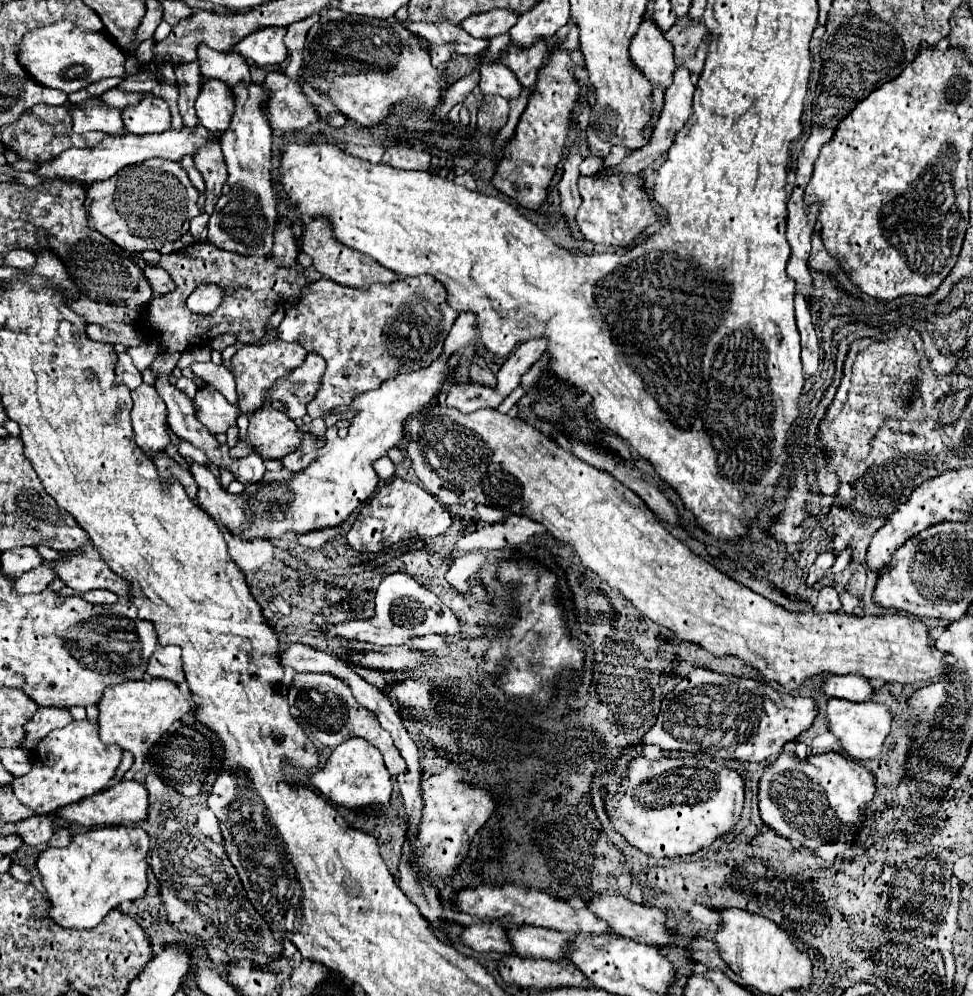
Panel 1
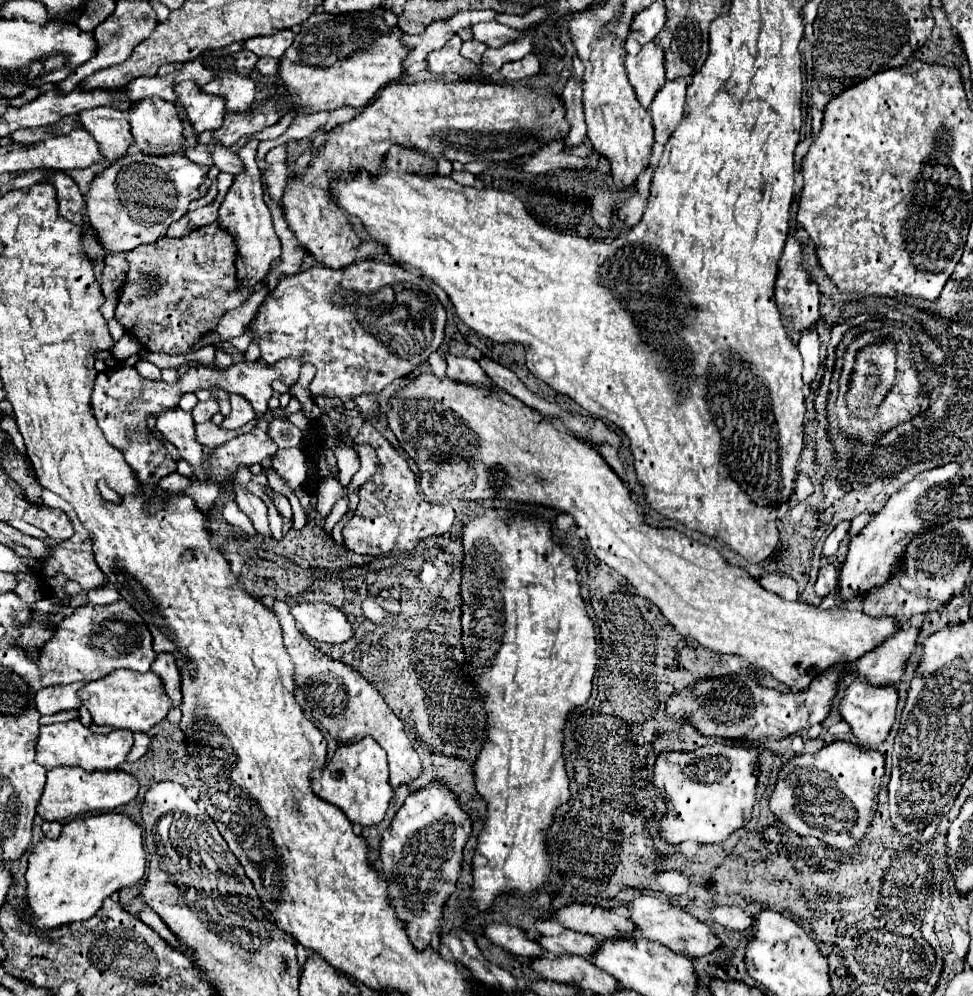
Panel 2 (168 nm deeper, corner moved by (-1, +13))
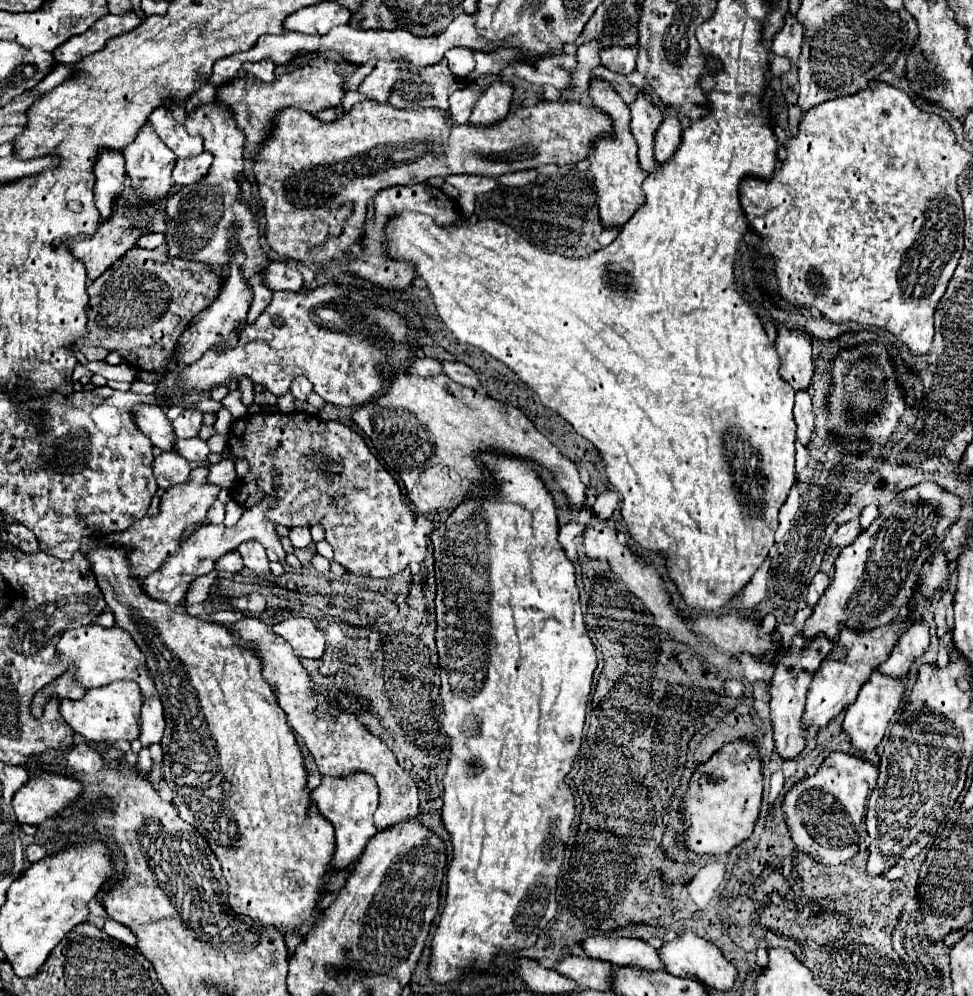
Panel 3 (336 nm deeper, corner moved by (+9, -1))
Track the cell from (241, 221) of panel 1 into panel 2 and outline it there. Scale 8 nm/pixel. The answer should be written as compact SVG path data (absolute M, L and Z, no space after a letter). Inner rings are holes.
M249 140L245 146L239 148L237 156L243 162L243 172L235 174L233 186L229 188L225 200L219 206L219 220L217 220L219 226L235 238L239 258L245 264L249 264L245 266L243 274L239 274L243 284L255 284L263 280L271 268L271 262L281 256L281 242L273 230L273 218L271 218L269 206L263 200L265 186L261 180L261 170L257 166L257 146L259 146L259 140Z

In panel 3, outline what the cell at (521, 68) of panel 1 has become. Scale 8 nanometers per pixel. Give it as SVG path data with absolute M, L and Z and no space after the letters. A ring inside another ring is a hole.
M493 82L493 86L487 86L485 92L481 94L481 98L477 100L477 104L473 106L473 112L467 120L467 124L491 126L491 124L501 122L509 112L511 92L513 92L513 88L503 82Z

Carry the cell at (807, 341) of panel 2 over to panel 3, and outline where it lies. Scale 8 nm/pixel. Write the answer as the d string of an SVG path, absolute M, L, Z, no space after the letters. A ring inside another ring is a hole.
M797 392L795 394L795 422L797 422L797 440L807 446L811 432L815 428L815 416L811 410L811 394Z

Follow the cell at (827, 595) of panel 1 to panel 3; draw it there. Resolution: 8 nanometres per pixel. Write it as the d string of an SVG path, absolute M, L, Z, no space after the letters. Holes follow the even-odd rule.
M817 572L815 578L813 578L811 584L809 584L809 594L807 594L807 604L809 604L811 608L819 602L819 598L821 598L823 592L827 590L827 586L829 586L829 576L823 574L823 572Z

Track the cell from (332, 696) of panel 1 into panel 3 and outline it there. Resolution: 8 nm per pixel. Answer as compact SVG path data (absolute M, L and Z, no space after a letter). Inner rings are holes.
M247 616L235 624L225 624L225 628L237 638L237 646L251 648L257 658L261 658L261 674L265 682L273 686L277 702L287 714L289 726L295 730L295 734L303 738L305 746L315 758L321 776L341 778L355 772L371 774L379 786L381 800L375 814L375 826L379 832L419 816L419 792L415 780L397 764L393 752L381 738L365 730L365 726L359 724L353 714L341 712L337 706L327 706L327 700L315 694L309 674L305 672L299 658L293 654L291 646L285 640L277 638L277 634L273 634L261 620L253 616ZM249 642L251 646L247 646Z

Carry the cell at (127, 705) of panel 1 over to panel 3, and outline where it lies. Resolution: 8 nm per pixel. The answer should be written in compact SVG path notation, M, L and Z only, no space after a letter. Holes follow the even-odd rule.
M111 682L101 688L91 688L79 700L63 700L61 716L63 720L87 740L135 740L139 736L139 710L141 710L141 694L135 682Z

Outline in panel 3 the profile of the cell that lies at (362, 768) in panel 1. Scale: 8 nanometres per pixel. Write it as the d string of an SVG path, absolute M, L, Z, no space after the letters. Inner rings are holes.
M349 774L349 778L323 778L319 788L311 792L311 802L335 828L335 854L331 868L347 870L357 858L361 858L367 842L377 834L373 826L373 814L379 804L377 784L369 774Z

